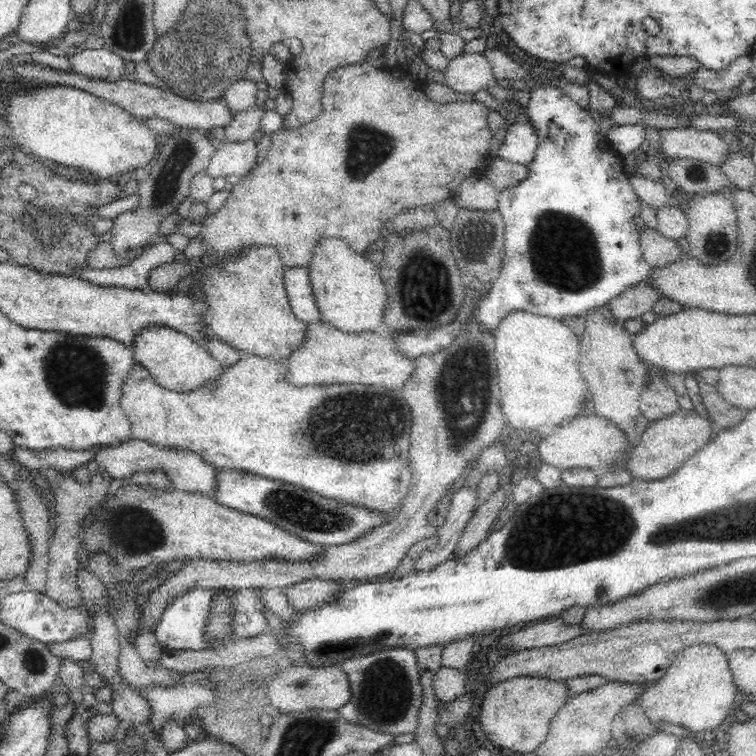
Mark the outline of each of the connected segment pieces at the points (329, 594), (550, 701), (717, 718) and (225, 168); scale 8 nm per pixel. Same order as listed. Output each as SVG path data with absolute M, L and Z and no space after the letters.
M308 579L287 584L282 588L287 605L298 611L316 608L323 602L332 600L341 590L342 588L336 584L336 581L322 579Z
M519 676L495 683L482 702L480 722L491 741L516 752L532 752L546 742L552 719L570 700L565 681Z
M710 644L688 646L676 655L668 670L642 693L636 703L654 725L672 724L694 734L713 735L728 720L738 692L732 683L726 654Z
M252 139L248 140L248 142L224 143L210 159L206 170L207 175L212 179L226 179L232 174L241 177L254 164L255 146L256 143Z

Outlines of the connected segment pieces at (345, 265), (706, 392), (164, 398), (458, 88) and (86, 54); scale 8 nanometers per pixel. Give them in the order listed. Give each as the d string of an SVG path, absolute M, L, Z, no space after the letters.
M323 239L314 248L310 262L310 279L320 321L350 334L375 331L383 322L388 293L379 267L363 254L352 250L344 241Z
M704 381L700 382L699 395L716 430L737 426L745 415L743 410L728 404L714 386L704 384Z
M243 354L240 362L234 366L224 367L222 376L218 380L192 390L187 394L172 392L160 386L152 373L142 365L135 362L132 370L128 373L124 382L122 392L122 410L127 420L133 427L133 438L148 443L158 449L172 449L172 451L186 451L194 453L204 462L207 462L214 469L228 468L236 471L248 471L269 480L276 480L282 483L302 488L304 491L317 494L328 500L346 502L352 506L359 506L369 510L372 514L384 514L386 518L391 517L400 508L404 498L410 491L412 484L412 463L410 462L410 434L413 428L413 417L411 408L406 402L406 397L401 389L390 390L382 386L364 386L363 384L336 384L326 386L308 386L308 388L296 388L286 379L288 367L277 358L256 358L251 354Z
M481 53L460 54L449 60L443 71L443 87L457 94L473 94L487 90L494 82L490 63Z
M105 46L100 49L87 49L82 52L66 55L74 73L78 73L88 78L104 79L109 82L121 79L124 74L121 56L114 51L108 50Z

